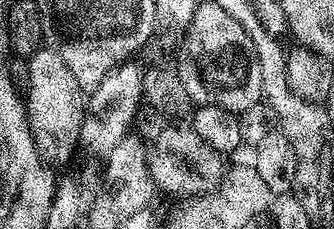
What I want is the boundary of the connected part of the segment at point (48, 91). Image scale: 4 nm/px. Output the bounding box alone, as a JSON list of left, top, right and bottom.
[23,46,87,165]

